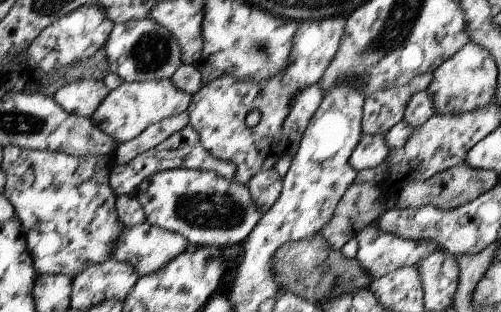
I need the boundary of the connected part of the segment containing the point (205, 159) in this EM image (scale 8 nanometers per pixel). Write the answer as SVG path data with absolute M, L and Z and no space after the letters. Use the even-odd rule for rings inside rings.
M187 125L157 147L141 153L141 155L134 157L127 163L113 165L110 168L109 185L116 196L135 195L139 184L146 177L163 170L175 168L214 171L217 175L228 180L233 180L236 172L236 165L233 165L233 162L216 158L212 153L209 153L202 146L198 131Z

